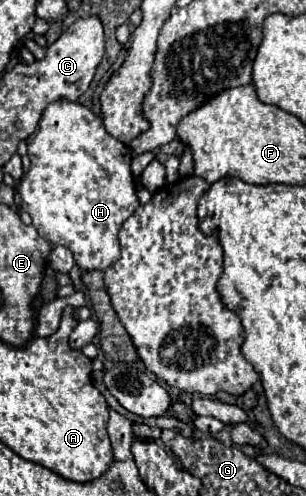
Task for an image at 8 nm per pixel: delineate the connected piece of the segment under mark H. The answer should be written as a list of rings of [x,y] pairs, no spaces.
[[[60,99],[46,107],[38,131],[28,143],[28,157],[30,169],[24,173],[18,185],[18,193],[22,199],[22,209],[32,217],[32,225],[42,239],[48,239],[48,243],[68,247],[74,253],[76,265],[80,269],[104,271],[120,257],[118,231],[140,205],[134,189],[130,147],[108,135],[102,119],[88,107],[76,101]]]

